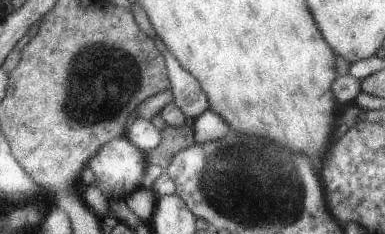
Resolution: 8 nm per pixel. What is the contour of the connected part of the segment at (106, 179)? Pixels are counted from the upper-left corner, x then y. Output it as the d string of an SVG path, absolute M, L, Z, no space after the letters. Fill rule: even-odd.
M124 135L104 144L103 147L99 149L99 152L91 157L87 165L90 166L94 175L94 182L88 186L95 186L100 189L106 199L110 201L126 199L126 196L129 196L133 191L142 187L140 182L144 179L144 175L146 175L148 163L145 152L139 147L136 147L126 135Z

